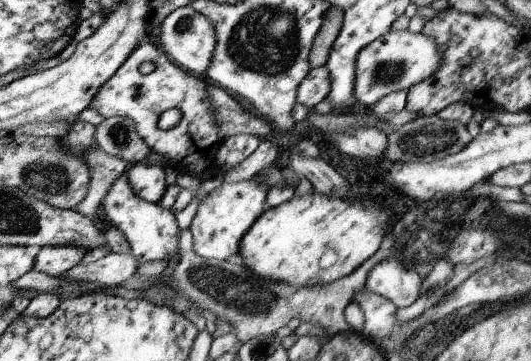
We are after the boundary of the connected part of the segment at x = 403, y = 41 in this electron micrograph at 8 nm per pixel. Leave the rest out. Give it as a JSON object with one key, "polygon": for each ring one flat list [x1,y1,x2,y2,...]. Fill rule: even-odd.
{"polygon":[[388,31,382,37,368,43,364,49,360,49,356,57,354,97,360,105,368,109,390,93,398,93,410,89,412,85,422,83,436,69,440,69,440,63,442,63,442,53,438,53,438,45,434,43,434,39,426,37,424,33]]}

